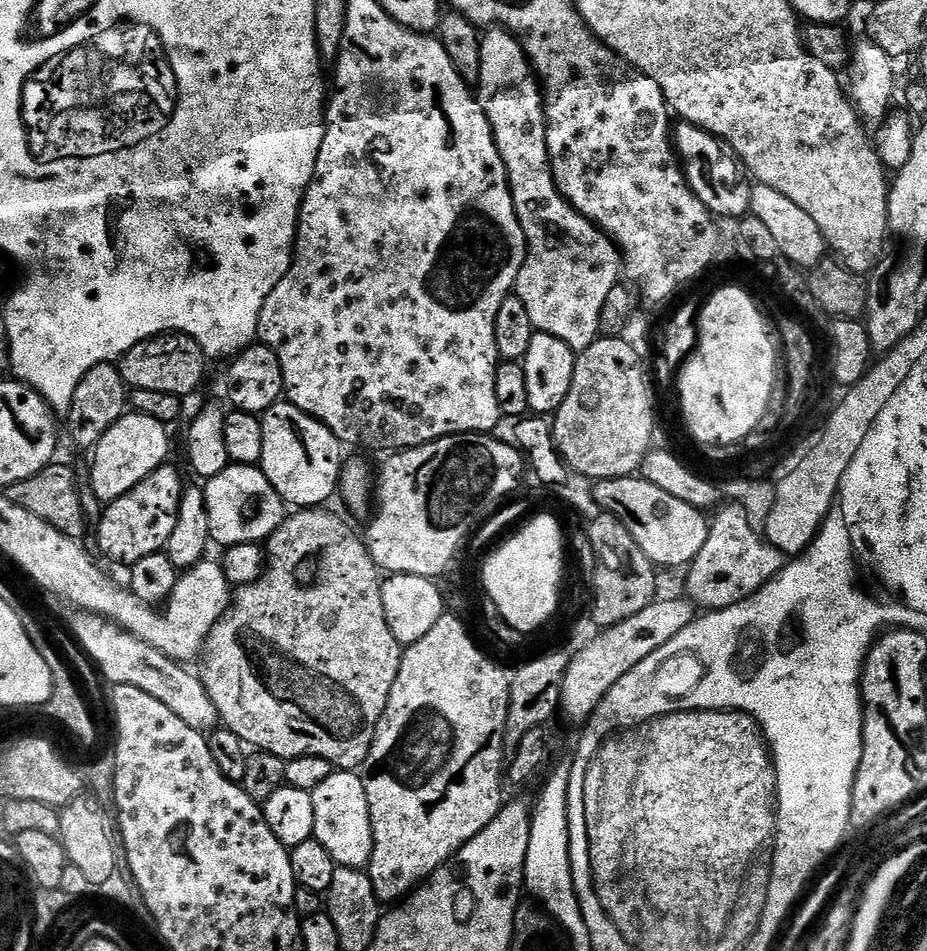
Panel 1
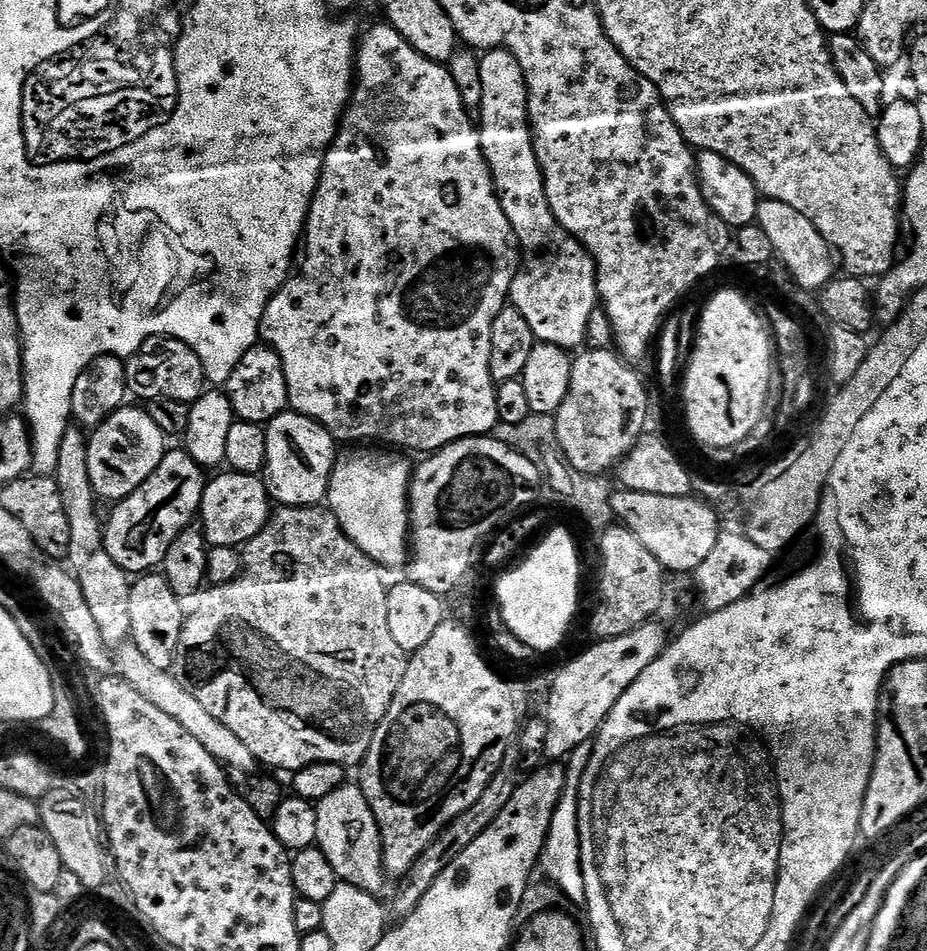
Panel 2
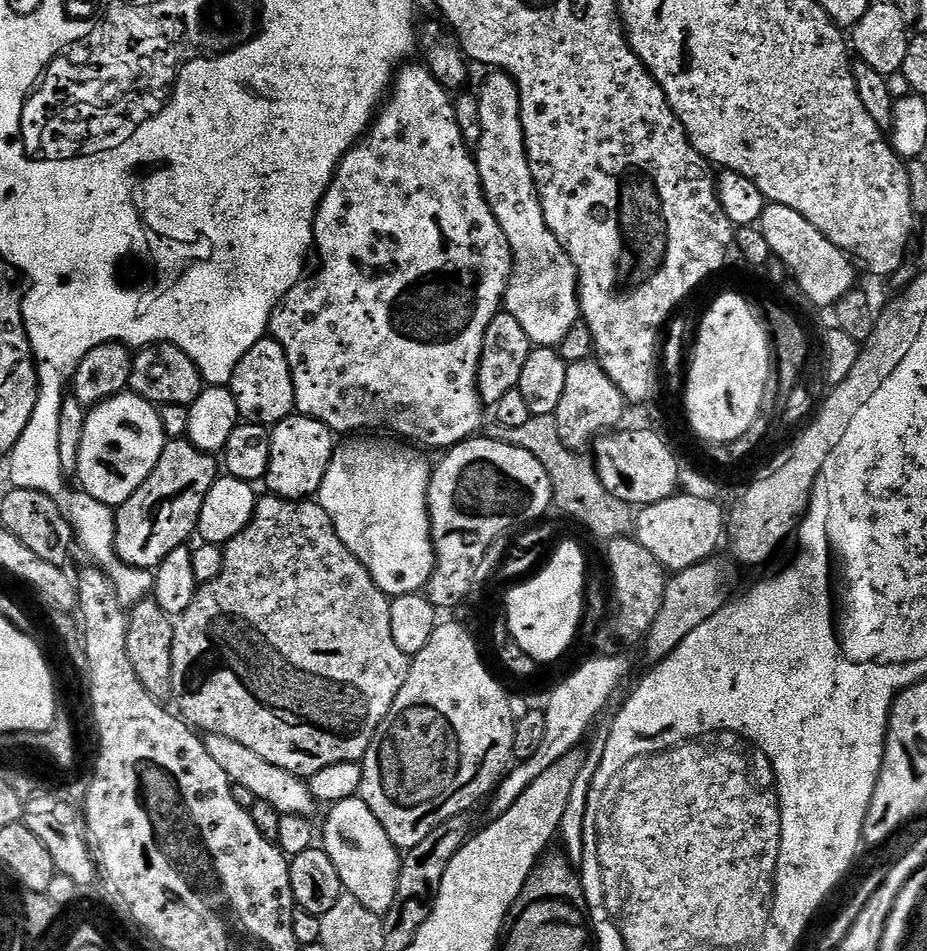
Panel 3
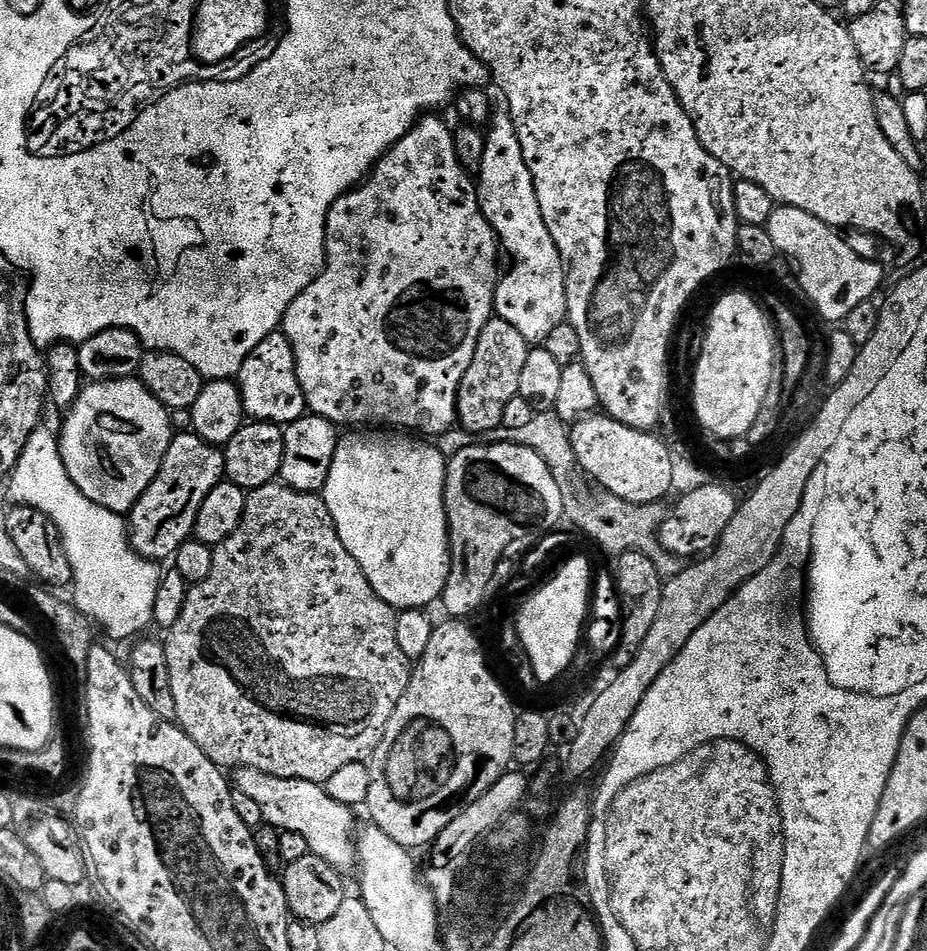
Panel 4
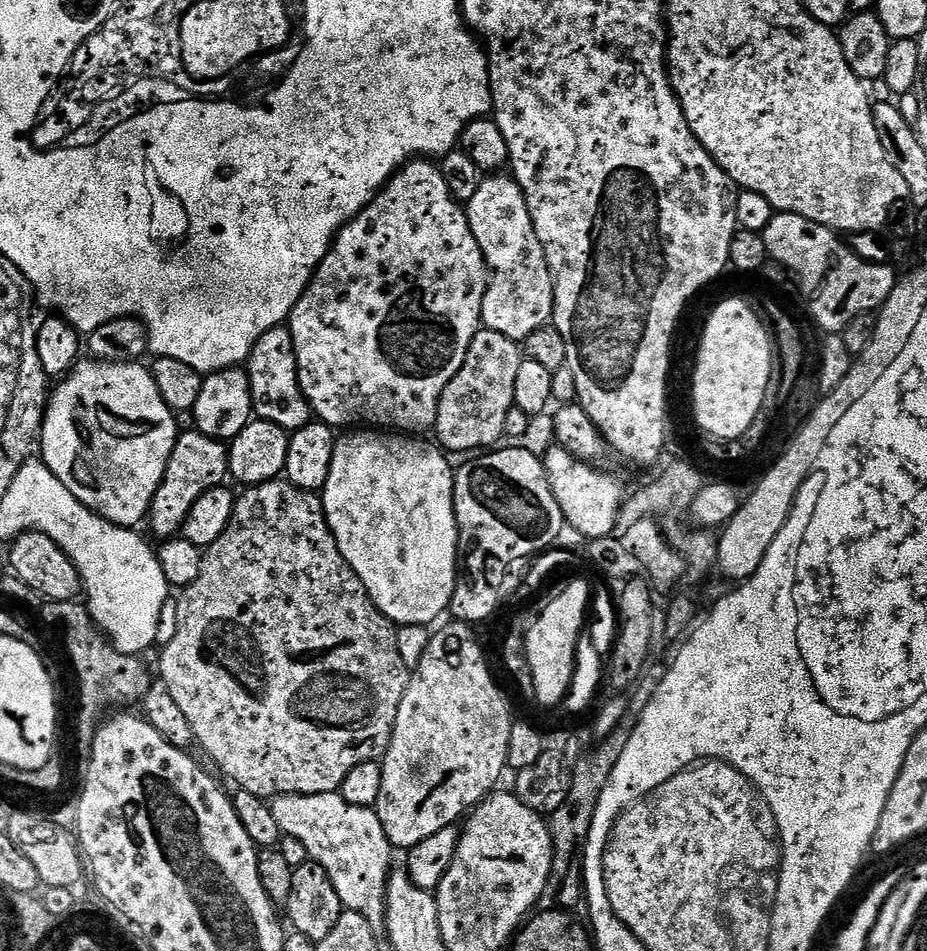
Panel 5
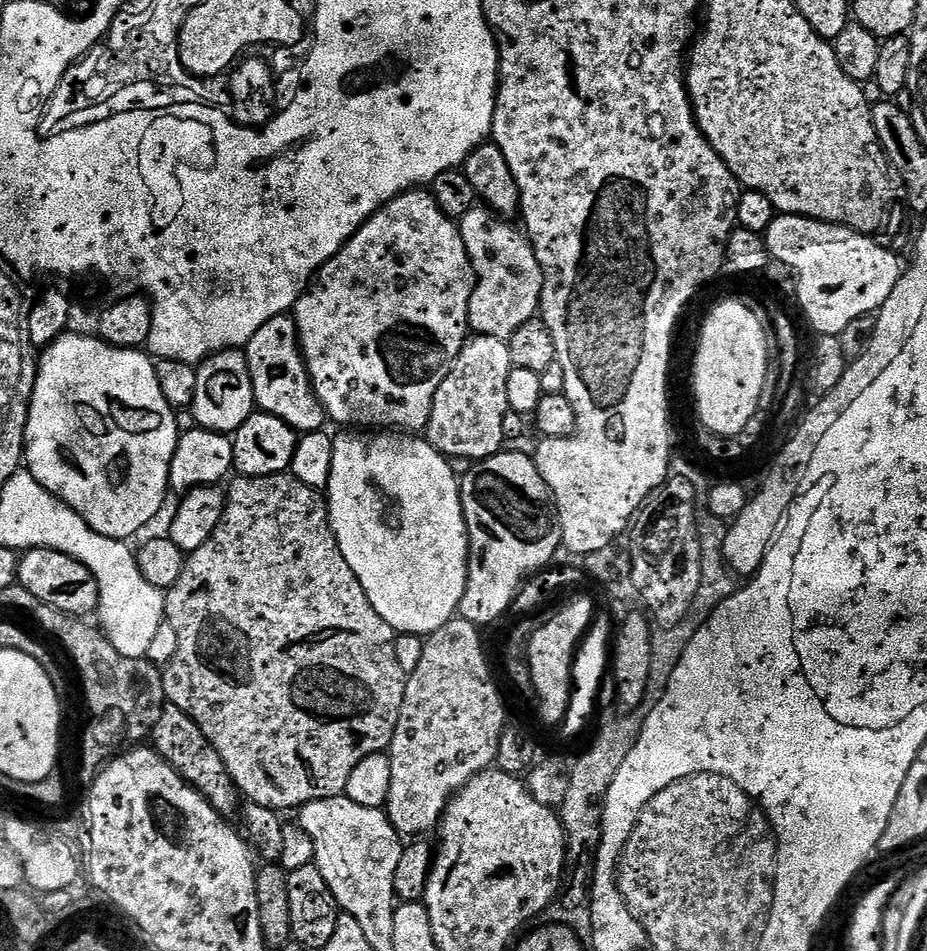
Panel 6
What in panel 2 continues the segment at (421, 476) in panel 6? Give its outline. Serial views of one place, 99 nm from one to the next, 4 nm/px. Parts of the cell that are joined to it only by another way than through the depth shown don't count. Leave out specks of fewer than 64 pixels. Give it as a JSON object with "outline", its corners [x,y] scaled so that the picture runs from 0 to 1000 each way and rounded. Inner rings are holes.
{"outline":[[[380,469],[376,475],[368,474],[358,492],[352,530],[362,542],[369,557],[395,581],[411,598],[435,598],[442,588],[442,552],[440,550],[440,514],[444,507],[446,489],[439,488],[431,478],[423,473],[400,475],[397,469]]]}

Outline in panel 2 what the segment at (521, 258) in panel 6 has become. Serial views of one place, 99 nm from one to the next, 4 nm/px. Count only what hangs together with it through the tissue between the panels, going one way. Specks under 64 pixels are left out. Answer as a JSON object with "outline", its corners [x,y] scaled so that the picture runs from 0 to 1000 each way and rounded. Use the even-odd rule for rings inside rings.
{"outline":[[[528,50],[518,59],[518,68],[520,69],[520,111],[516,119],[518,156],[531,183],[535,207],[539,209],[542,221],[546,229],[550,229],[550,238],[554,238],[554,246],[561,251],[561,260],[567,266],[561,285],[552,298],[551,323],[557,324],[559,330],[567,334],[567,339],[572,339],[572,347],[576,347],[581,361],[597,362],[609,368],[618,368],[617,366],[621,365],[625,367],[634,356],[636,330],[641,329],[645,322],[643,278],[639,273],[639,268],[631,265],[629,259],[602,233],[589,208],[587,184],[576,158],[574,130],[570,126],[570,87],[559,61],[554,61],[554,57],[550,57],[545,50]]]}

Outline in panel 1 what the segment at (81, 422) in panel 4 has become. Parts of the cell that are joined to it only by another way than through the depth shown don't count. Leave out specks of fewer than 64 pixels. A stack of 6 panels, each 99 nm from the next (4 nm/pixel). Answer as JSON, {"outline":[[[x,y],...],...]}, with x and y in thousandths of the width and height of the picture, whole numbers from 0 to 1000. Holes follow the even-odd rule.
{"outline":[[[135,435],[104,466],[99,479],[99,506],[97,512],[109,528],[126,526],[132,519],[145,515],[149,507],[174,491],[181,479],[182,451],[173,443],[154,435]]]}

